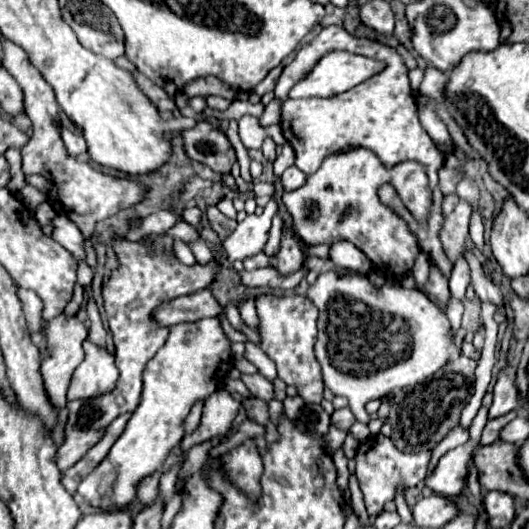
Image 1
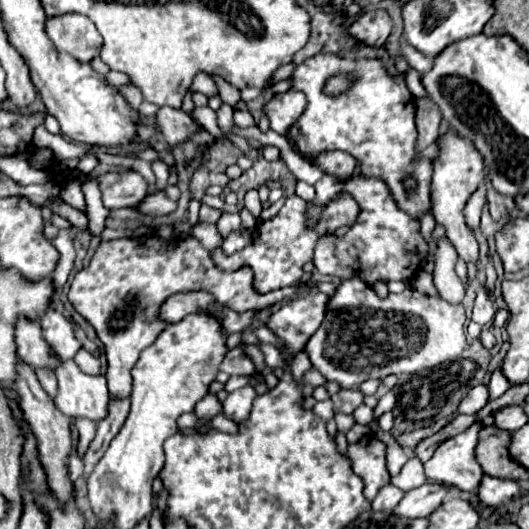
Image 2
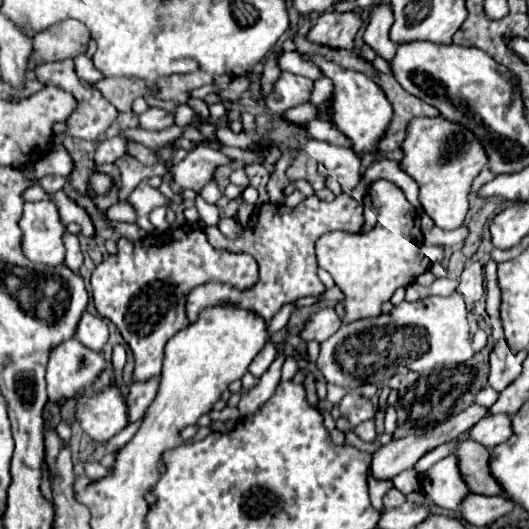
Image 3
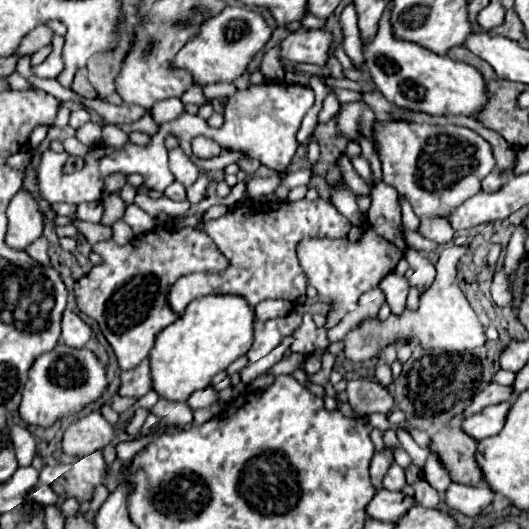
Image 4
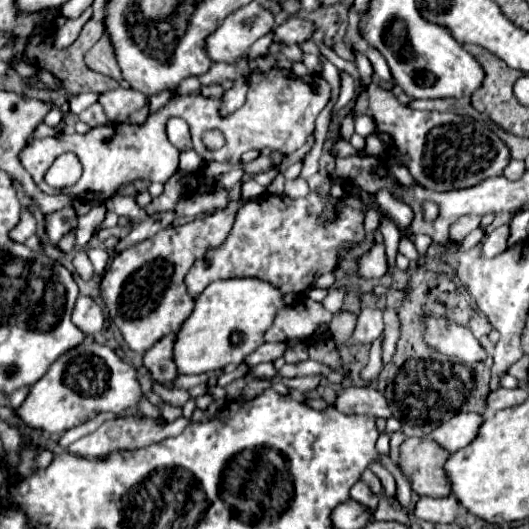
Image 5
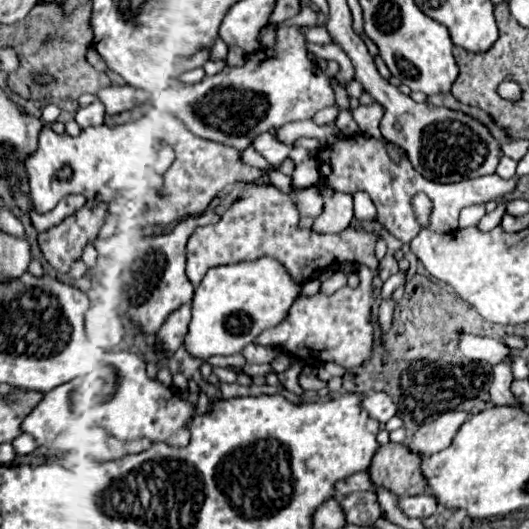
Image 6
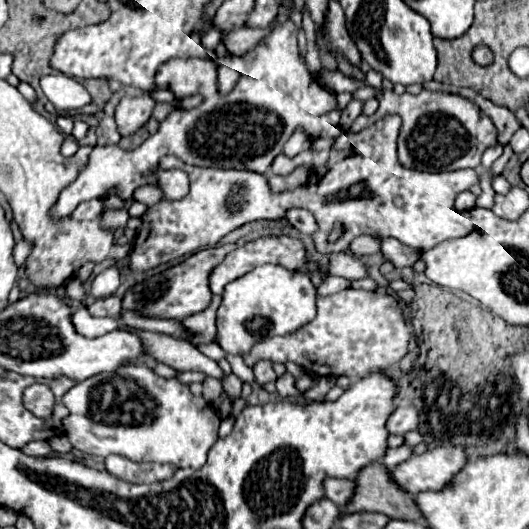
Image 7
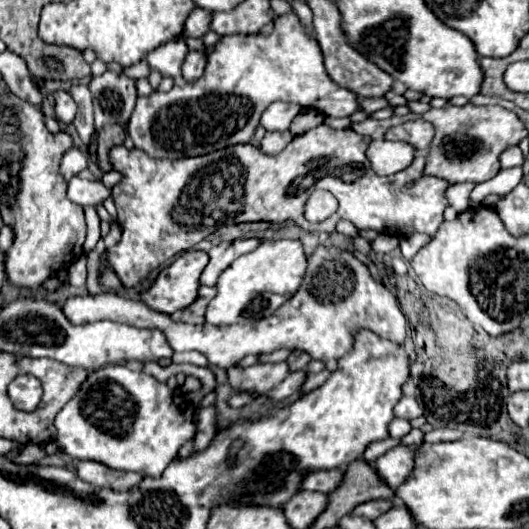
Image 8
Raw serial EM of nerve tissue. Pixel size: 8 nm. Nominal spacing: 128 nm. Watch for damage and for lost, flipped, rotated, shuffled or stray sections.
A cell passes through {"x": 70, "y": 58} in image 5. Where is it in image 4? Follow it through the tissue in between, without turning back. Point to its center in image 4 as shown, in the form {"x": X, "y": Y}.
{"x": 82, "y": 86}

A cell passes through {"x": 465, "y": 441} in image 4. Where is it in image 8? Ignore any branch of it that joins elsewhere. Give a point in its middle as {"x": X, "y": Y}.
{"x": 363, "y": 484}

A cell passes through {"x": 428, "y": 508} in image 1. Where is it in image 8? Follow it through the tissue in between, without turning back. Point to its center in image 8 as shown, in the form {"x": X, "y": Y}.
{"x": 305, "y": 507}

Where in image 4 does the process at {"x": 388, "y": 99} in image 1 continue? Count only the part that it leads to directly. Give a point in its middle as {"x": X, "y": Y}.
{"x": 355, "y": 120}

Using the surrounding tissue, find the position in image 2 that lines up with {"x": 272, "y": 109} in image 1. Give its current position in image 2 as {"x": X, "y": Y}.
{"x": 273, "y": 111}

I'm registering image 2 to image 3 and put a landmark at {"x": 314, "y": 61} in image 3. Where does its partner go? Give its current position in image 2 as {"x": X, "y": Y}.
{"x": 319, "y": 75}

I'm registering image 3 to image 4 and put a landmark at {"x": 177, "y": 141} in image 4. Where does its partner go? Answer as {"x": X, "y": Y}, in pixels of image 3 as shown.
{"x": 196, "y": 139}

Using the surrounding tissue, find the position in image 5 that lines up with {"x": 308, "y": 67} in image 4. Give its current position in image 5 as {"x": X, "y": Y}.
{"x": 320, "y": 59}

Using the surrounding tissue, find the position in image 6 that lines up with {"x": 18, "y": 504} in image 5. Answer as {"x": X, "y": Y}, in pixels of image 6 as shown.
{"x": 5, "y": 508}

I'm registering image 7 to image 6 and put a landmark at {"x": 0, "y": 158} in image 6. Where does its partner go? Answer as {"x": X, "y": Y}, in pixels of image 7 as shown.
{"x": 15, "y": 171}

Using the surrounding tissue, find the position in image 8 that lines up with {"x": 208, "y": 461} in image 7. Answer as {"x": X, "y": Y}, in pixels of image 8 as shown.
{"x": 172, "y": 457}

